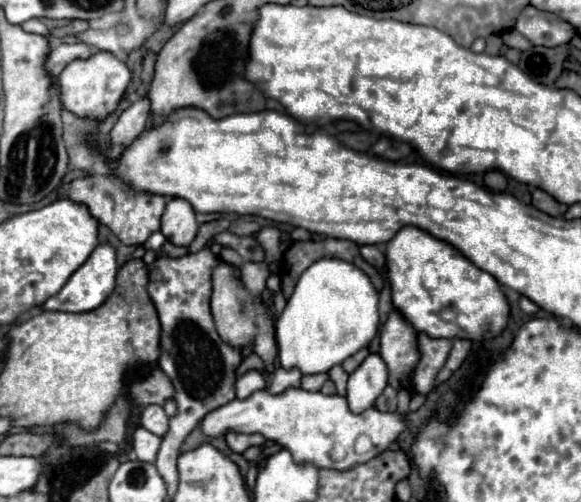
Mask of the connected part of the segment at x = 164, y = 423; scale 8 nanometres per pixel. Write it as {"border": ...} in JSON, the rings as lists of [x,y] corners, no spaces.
{"border":[[[147,405],[141,413],[141,427],[163,437],[169,431],[169,417],[165,415],[161,405]]]}

